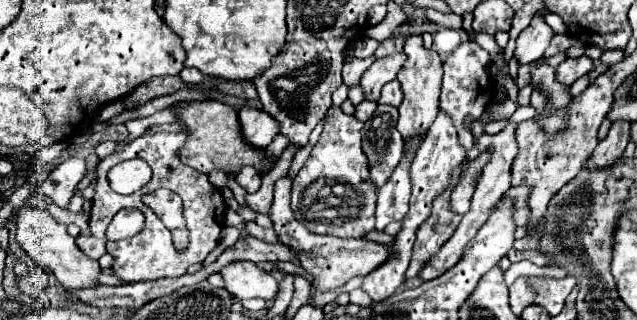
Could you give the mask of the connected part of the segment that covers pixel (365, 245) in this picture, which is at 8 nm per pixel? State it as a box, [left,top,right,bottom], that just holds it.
[271,177,391,293]

